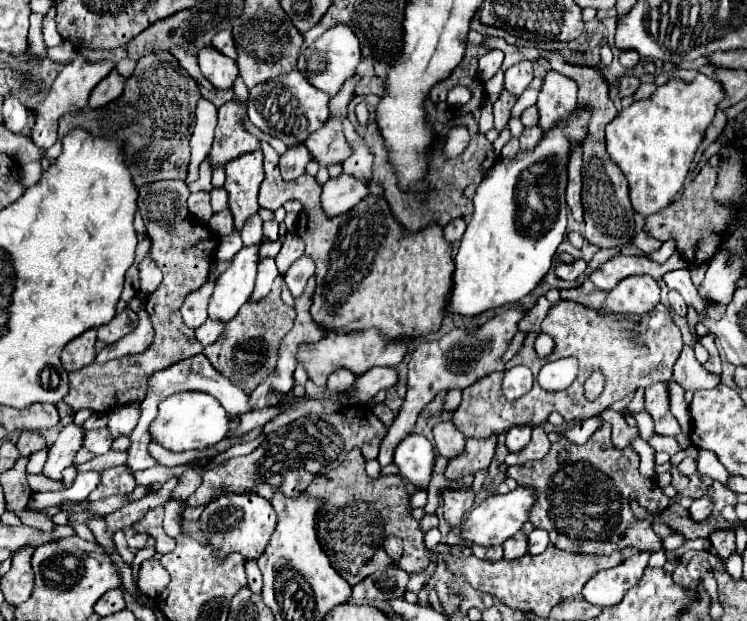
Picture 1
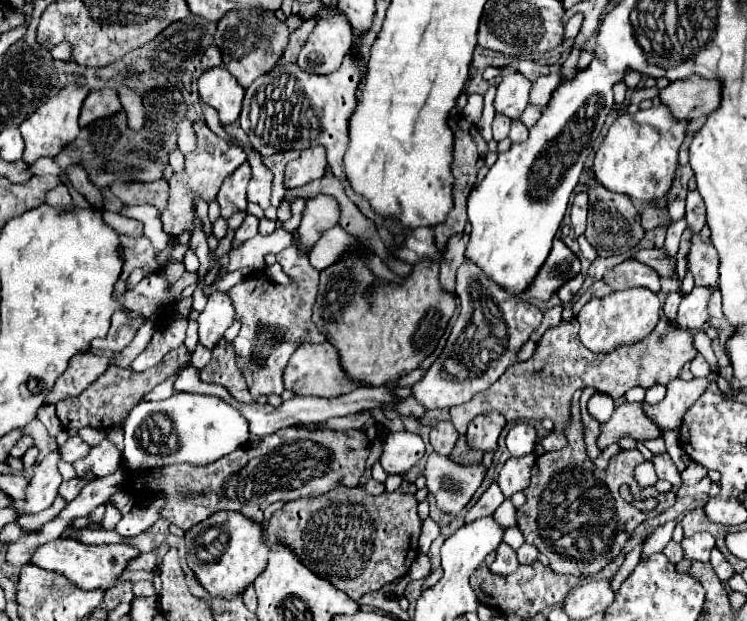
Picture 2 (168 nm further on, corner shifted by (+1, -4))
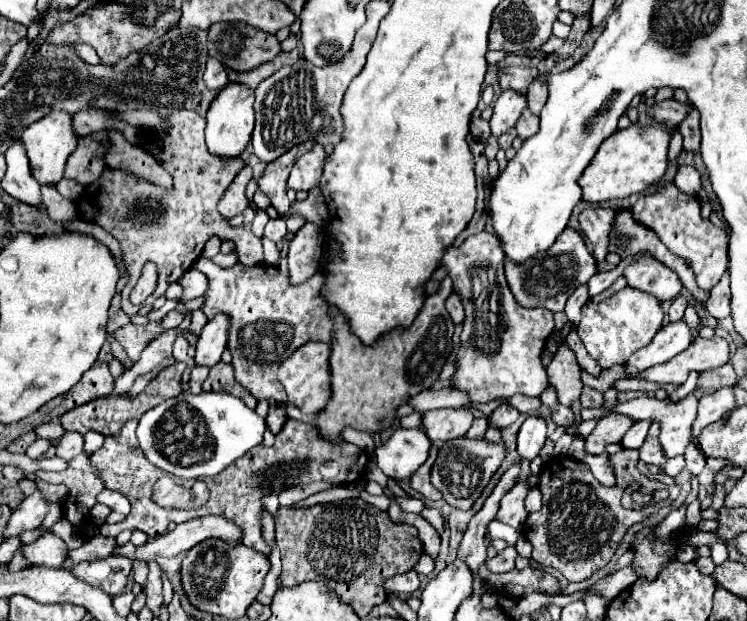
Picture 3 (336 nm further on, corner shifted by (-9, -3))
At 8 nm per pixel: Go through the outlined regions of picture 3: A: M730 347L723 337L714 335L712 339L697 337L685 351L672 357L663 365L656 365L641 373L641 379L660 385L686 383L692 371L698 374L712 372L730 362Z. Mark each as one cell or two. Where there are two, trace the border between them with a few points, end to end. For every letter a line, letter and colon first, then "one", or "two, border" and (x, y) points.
A: one

